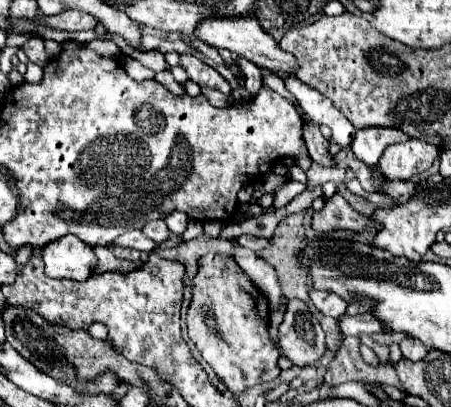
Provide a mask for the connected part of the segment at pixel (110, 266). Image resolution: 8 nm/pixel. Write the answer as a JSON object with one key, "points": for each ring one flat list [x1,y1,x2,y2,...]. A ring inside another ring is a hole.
{"points":[[96,247,94,253,98,257,98,267,96,267,94,274,106,273,106,271,122,271,122,273,128,273,132,269,138,269,138,263,136,261,116,259,112,255,112,249,110,247]]}

